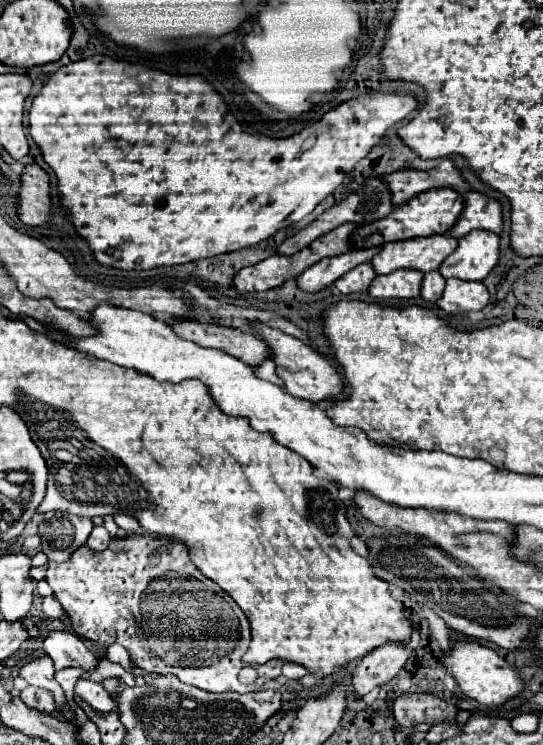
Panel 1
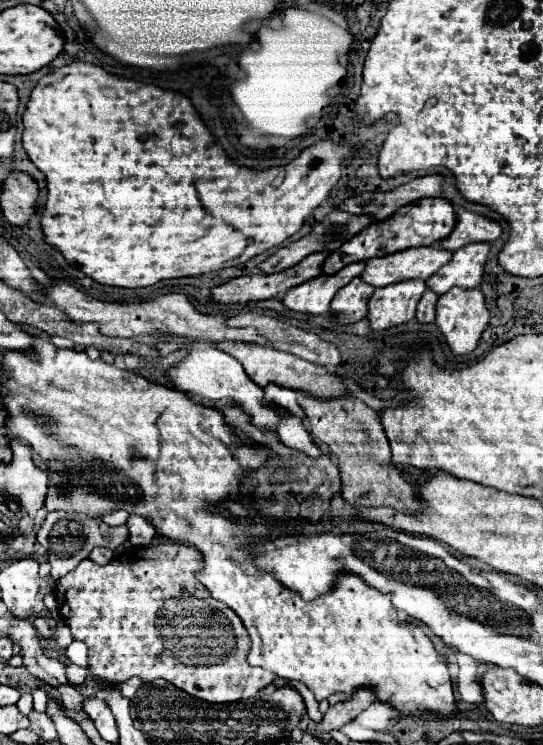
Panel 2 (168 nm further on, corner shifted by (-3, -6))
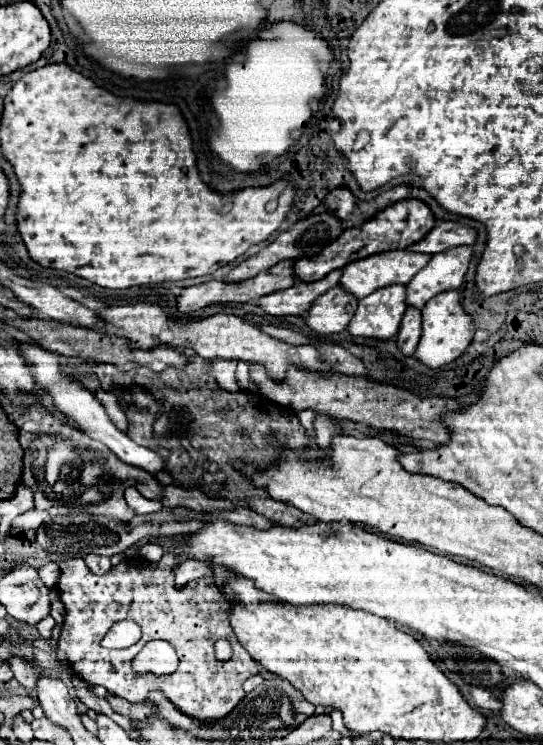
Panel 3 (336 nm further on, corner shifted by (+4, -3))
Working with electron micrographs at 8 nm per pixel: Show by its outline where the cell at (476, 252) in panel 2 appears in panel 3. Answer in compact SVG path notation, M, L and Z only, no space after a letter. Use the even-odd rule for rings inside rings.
M456 246L434 254L430 262L408 282L406 304L422 310L430 298L446 290L458 290L472 258L472 246Z

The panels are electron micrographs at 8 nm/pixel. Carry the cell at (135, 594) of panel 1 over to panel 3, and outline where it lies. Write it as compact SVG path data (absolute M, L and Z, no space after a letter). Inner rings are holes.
M164 554L158 564L124 560L110 572L96 576L88 570L82 558L58 562L58 594L66 606L66 620L58 640L58 648L68 654L72 670L92 686L104 686L110 694L116 694L132 704L146 702L150 692L160 690L182 714L202 722L218 722L226 718L236 704L244 698L244 680L258 674L256 662L238 644L228 620L230 604L226 596L216 588L214 578L202 578L188 582L186 586L174 584L172 566L176 558ZM118 620L134 620L142 628L142 638L124 650L108 650L100 646L100 640ZM228 638L234 656L228 662L214 658L214 642ZM150 640L166 640L178 654L178 670L170 676L144 674L136 676L130 668L132 658Z

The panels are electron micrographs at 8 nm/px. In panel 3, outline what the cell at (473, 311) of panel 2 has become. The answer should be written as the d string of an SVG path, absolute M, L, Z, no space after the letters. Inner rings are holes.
M448 290L434 296L424 308L422 308L422 336L416 346L416 360L420 360L426 368L440 368L444 364L450 364L452 360L460 358L462 352L468 348L474 336L474 324L472 318L464 312L460 304L460 292Z

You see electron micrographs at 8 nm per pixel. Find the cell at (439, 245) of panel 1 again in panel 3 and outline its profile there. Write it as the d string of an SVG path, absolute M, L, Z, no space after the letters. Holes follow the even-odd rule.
M392 250L392 252L382 252L382 254L374 254L370 258L358 260L358 262L350 262L342 272L340 278L340 286L346 288L346 292L350 292L352 296L356 296L358 300L372 294L374 290L392 286L392 284L408 284L426 264L428 264L430 256L428 254L420 254L420 252L408 252L408 250Z

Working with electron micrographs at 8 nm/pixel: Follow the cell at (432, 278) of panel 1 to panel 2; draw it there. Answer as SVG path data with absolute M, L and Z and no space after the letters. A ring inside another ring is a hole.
M427 289L423 293L423 297L421 297L419 305L417 305L417 315L415 315L421 323L431 323L435 319L435 303L437 303L437 299L439 299L439 295L433 289Z

